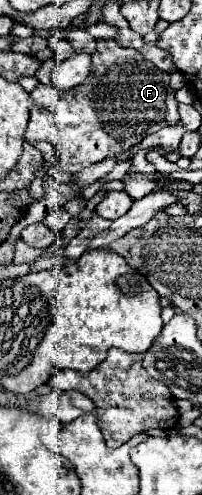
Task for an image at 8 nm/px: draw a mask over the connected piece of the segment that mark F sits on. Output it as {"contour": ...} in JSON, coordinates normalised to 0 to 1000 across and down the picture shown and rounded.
{"contour":[[[475,79],[475,107],[455,111],[455,143],[406,164],[406,172],[347,184],[277,184],[257,172],[188,172],[178,188],[149,188],[149,244],[119,269],[139,289],[238,285],[277,297],[307,317],[307,341],[327,349],[376,349],[436,333],[495,329],[545,313],[594,305],[634,305],[683,293],[713,273],[792,265],[822,253],[881,248],[881,204],[861,196],[861,180],[842,176],[842,152],[792,143],[762,127],[723,123],[673,99],[604,95],[564,79]]]}

